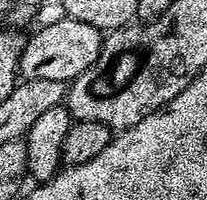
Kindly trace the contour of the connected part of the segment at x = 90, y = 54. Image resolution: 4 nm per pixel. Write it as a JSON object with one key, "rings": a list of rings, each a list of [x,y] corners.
{"rings":[[[60,16],[57,22],[48,22],[41,30],[27,35],[22,56],[20,57],[19,73],[25,79],[58,80],[68,84],[73,78],[86,72],[98,60],[102,31],[90,24],[82,24],[82,20],[74,20]]]}

